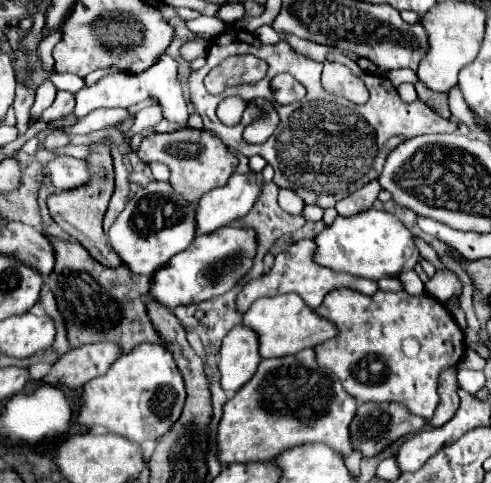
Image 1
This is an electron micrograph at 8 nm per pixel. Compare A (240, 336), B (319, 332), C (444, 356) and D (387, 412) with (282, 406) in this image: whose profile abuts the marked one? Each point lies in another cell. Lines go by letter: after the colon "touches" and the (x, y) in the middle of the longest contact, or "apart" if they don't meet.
A: touches (249, 379)
B: touches (288, 355)
C: touches (335, 375)
D: touches (349, 426)

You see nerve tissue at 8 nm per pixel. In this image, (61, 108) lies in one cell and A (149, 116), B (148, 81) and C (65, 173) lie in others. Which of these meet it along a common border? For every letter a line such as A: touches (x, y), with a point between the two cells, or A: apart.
A: apart
B: touches (67, 114)
C: apart

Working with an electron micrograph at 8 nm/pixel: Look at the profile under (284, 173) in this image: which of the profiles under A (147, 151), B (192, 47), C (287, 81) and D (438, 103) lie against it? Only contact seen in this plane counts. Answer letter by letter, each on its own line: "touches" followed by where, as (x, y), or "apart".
A: touches (219, 139)
B: touches (207, 48)
C: touches (295, 79)
D: touches (433, 109)

